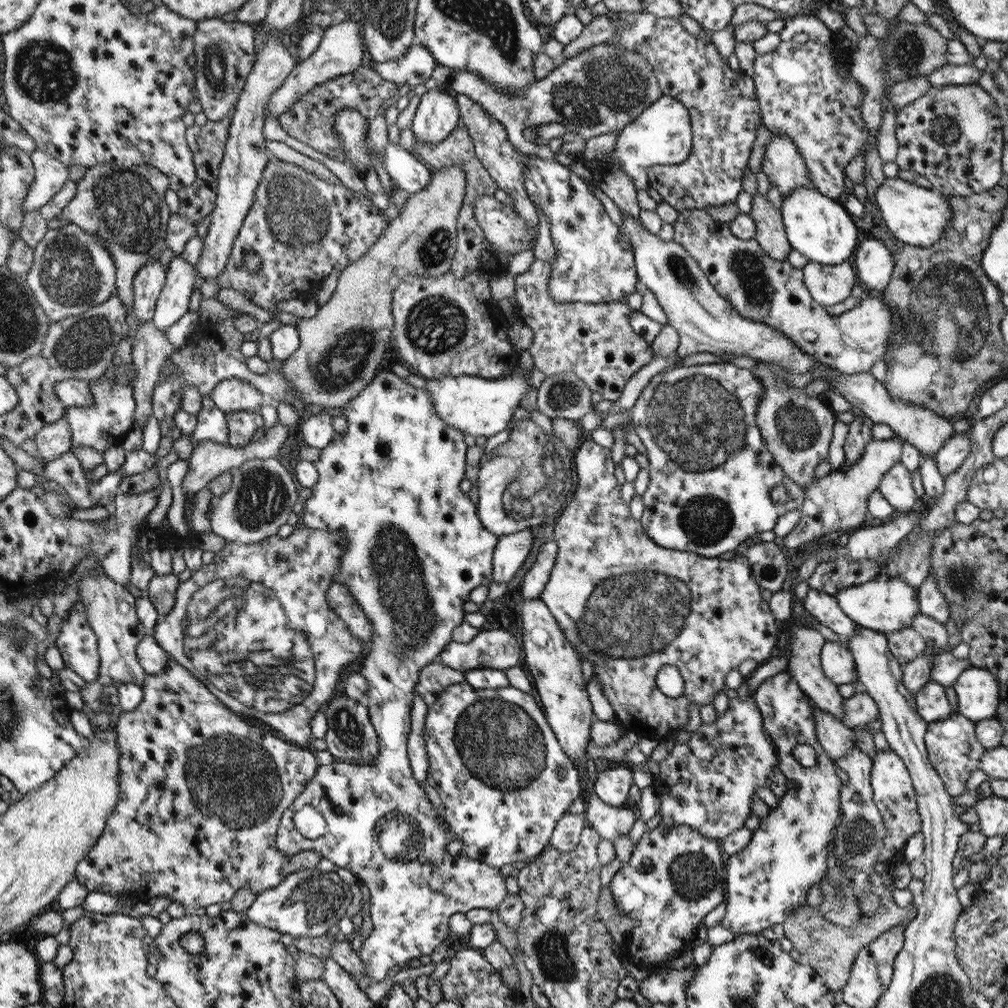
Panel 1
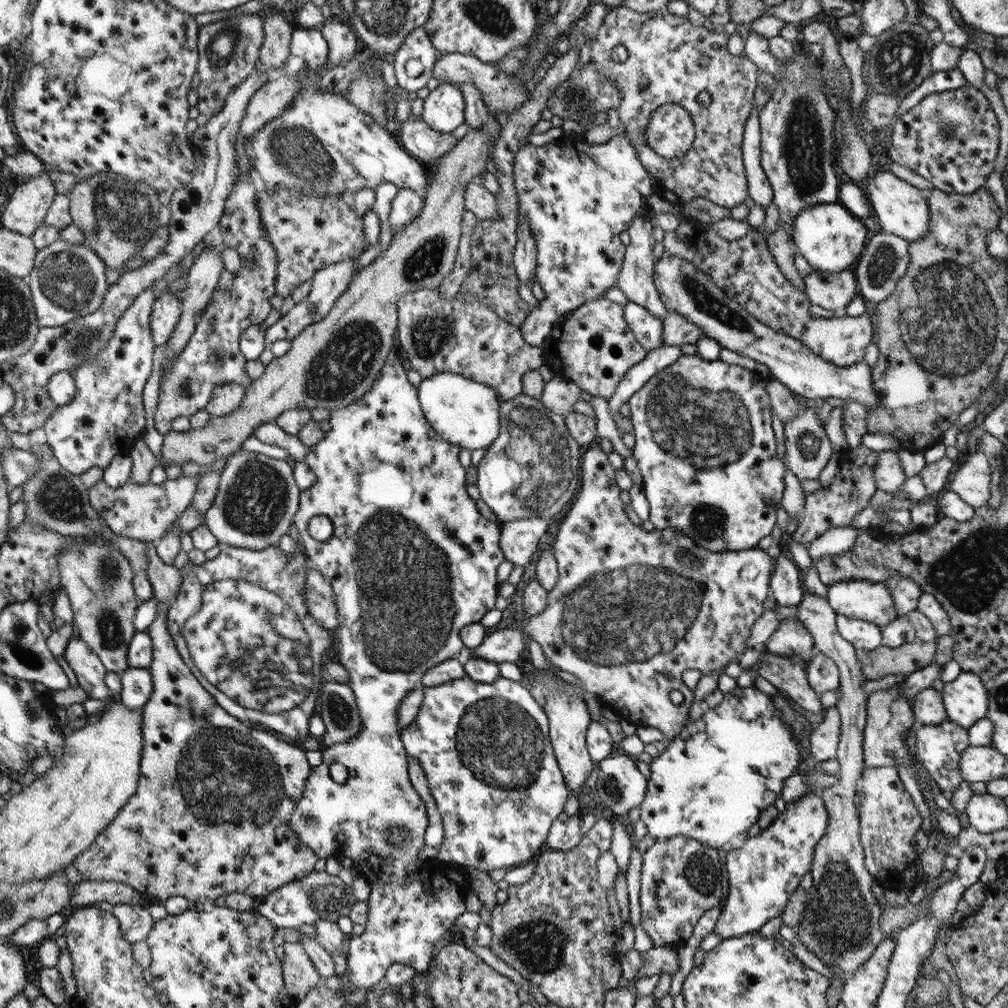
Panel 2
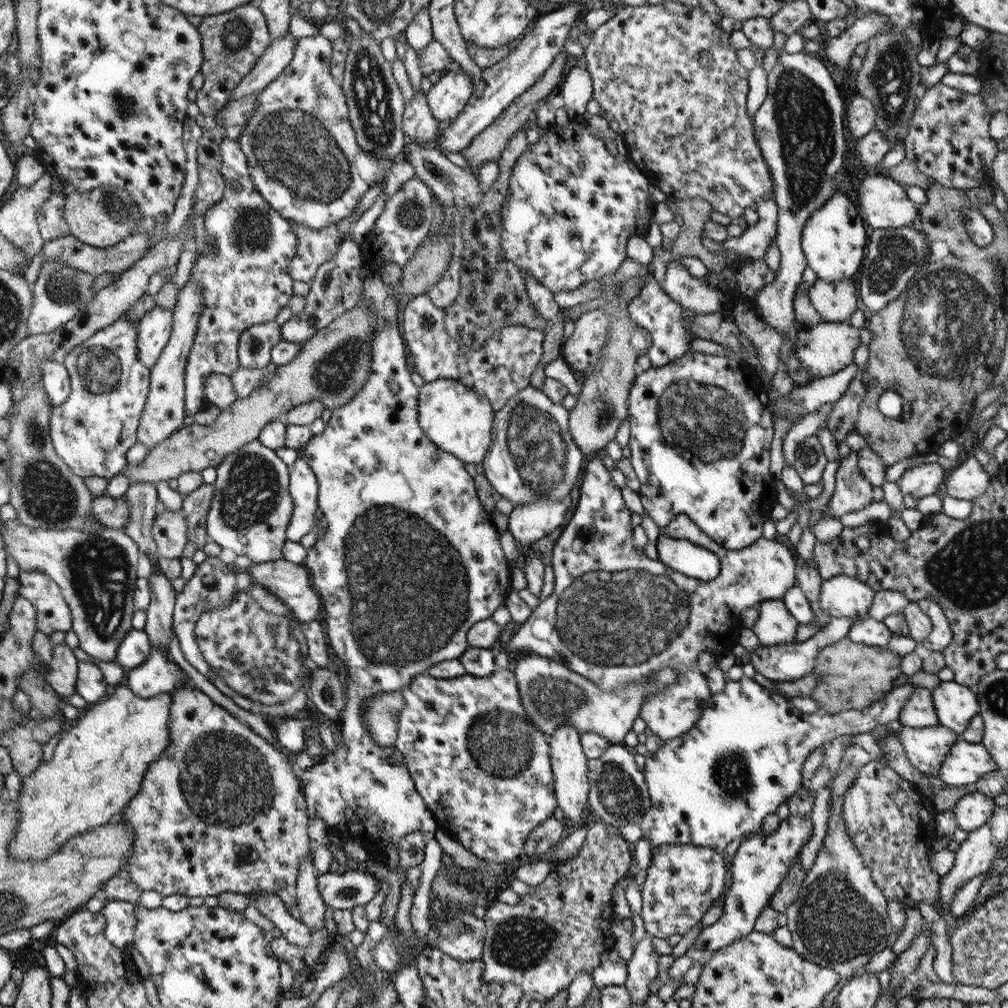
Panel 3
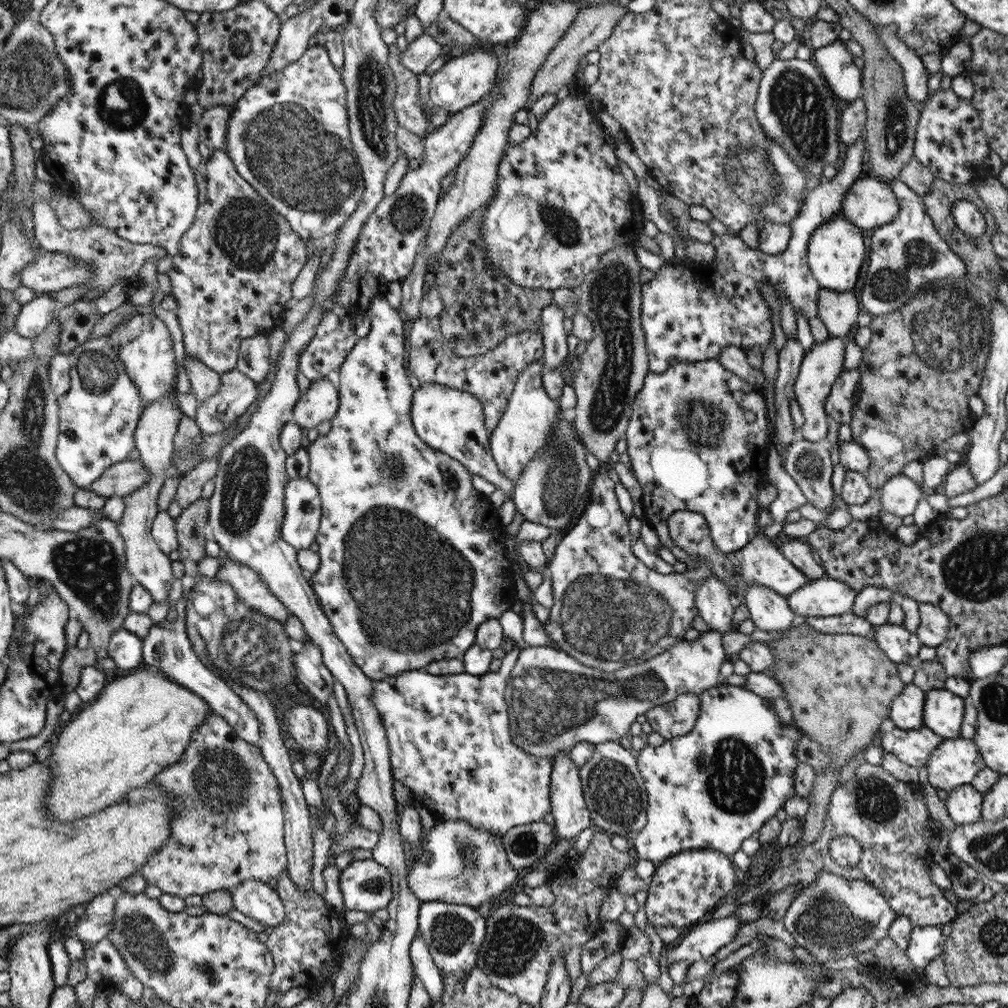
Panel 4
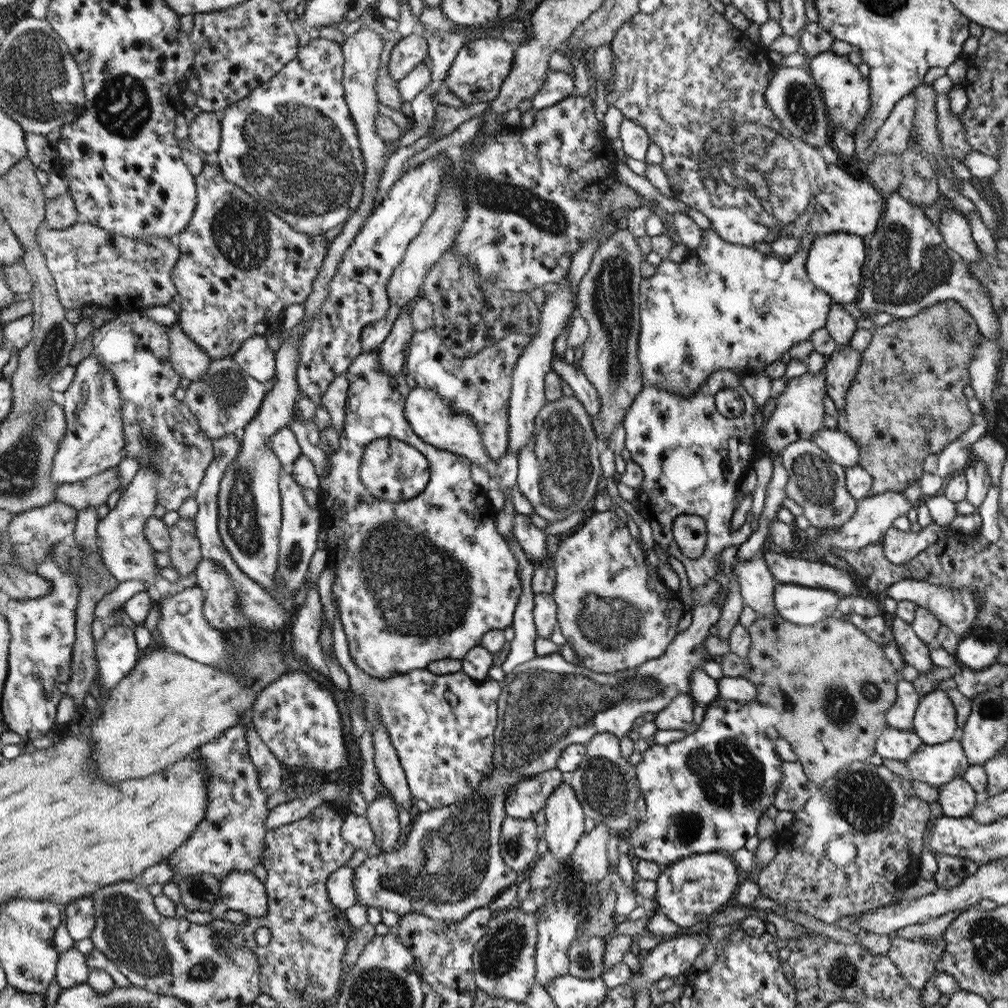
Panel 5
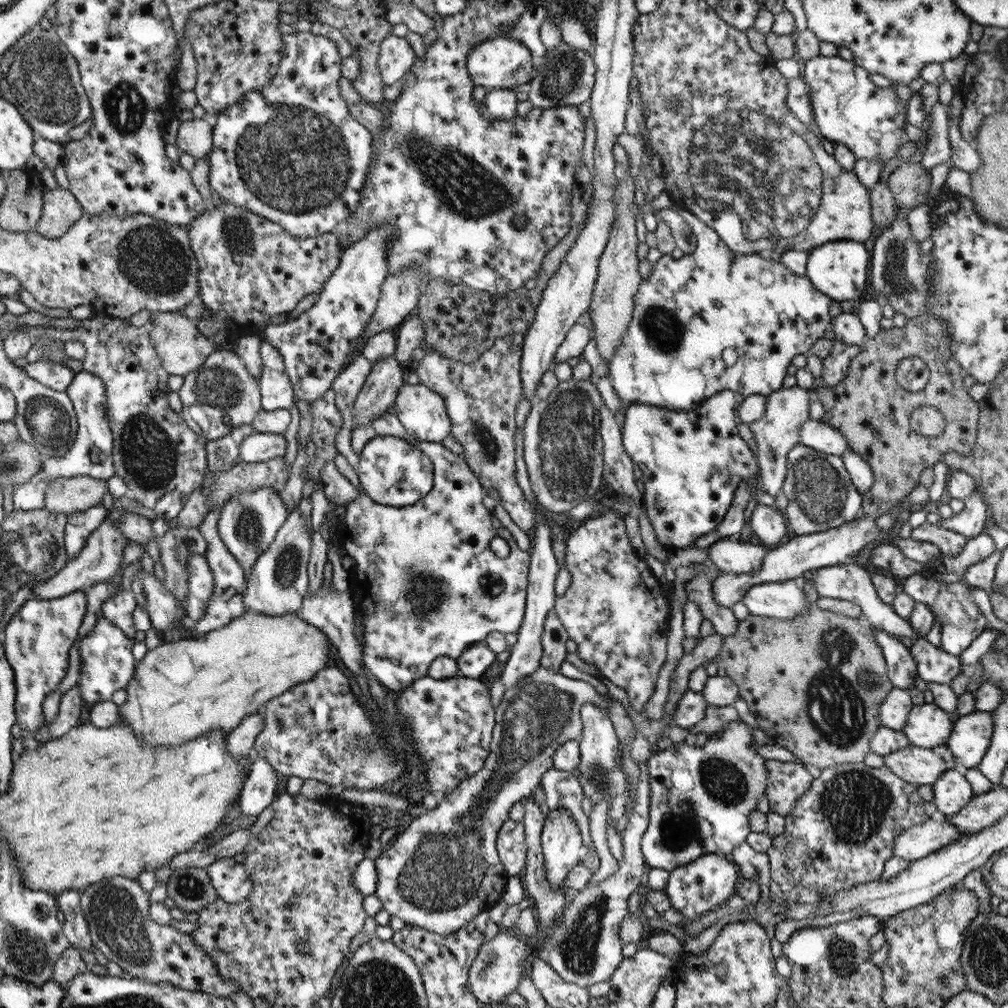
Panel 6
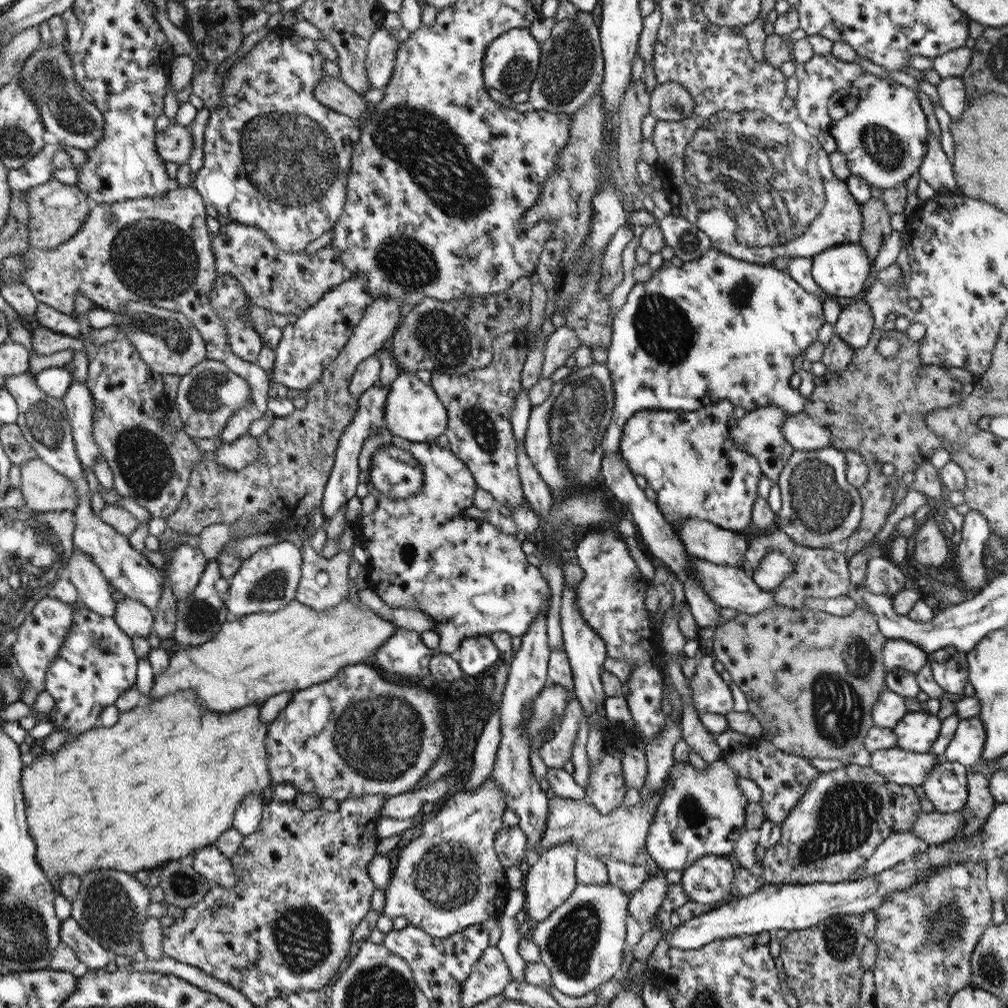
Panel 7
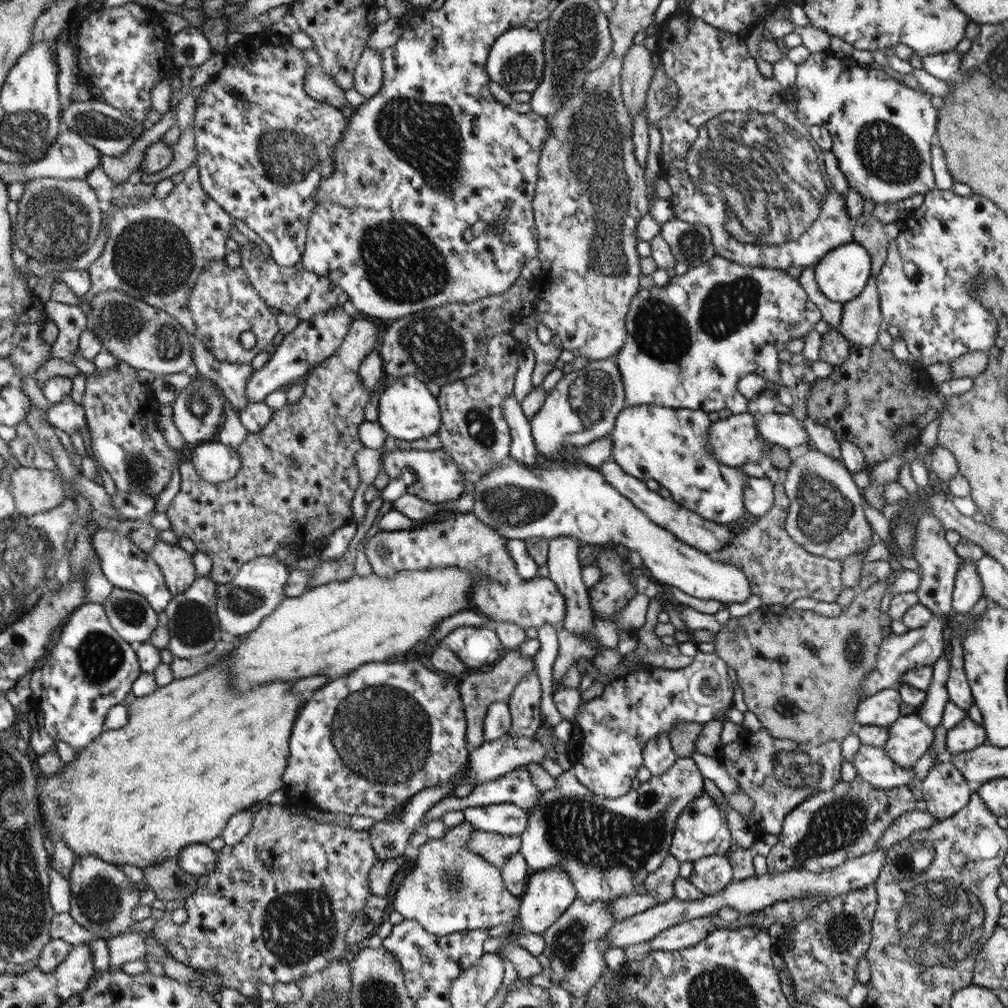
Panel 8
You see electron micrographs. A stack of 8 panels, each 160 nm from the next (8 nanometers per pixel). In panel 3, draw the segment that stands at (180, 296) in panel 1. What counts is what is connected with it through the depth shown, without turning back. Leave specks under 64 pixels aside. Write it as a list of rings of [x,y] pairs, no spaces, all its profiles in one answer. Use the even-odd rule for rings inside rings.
[[[155,307],[136,322],[140,360],[148,368],[153,368],[158,362],[163,348],[170,342],[173,327],[174,312],[166,308]]]

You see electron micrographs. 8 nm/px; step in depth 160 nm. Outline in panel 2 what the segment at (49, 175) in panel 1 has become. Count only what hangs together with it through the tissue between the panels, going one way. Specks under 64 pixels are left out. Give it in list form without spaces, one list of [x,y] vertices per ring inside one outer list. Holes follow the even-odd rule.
[[[48,170],[42,171],[16,187],[2,213],[1,226],[31,238],[56,195]]]

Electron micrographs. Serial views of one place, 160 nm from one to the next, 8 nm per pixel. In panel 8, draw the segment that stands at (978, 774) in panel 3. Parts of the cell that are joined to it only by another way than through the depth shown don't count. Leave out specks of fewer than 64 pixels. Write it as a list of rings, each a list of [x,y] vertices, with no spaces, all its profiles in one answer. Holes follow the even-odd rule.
[[[860,746],[851,763],[857,775],[874,788],[888,790],[890,788],[908,785],[914,778],[914,770],[904,770],[888,758],[884,748]]]

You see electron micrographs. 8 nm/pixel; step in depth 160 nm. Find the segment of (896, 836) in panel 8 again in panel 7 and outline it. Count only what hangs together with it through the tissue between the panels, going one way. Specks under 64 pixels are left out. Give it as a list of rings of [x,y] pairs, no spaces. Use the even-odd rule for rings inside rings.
[[[931,811],[919,816],[910,831],[920,837],[927,846],[931,846],[940,845],[946,840],[953,838],[965,826],[967,826],[967,820],[962,811],[955,813]]]

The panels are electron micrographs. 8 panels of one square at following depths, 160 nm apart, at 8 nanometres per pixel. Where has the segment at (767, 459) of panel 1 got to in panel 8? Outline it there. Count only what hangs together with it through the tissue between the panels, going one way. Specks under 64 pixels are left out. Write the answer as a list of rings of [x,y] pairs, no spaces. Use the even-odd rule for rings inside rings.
[[[652,404],[627,406],[620,411],[611,434],[608,434],[613,440],[612,460],[619,464],[624,472],[638,480],[656,480],[661,487],[670,492],[674,501],[701,518],[722,525],[736,522],[747,511],[744,489],[750,476],[740,467],[722,464],[709,453],[711,423],[708,413],[702,410],[664,408]]]

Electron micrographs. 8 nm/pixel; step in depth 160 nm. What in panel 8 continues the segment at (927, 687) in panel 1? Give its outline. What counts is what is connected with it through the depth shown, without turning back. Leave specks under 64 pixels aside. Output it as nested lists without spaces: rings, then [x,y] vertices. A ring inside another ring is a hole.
[[[896,688],[880,690],[880,692],[863,699],[855,712],[855,720],[859,726],[889,727],[900,718],[900,703],[902,701]]]

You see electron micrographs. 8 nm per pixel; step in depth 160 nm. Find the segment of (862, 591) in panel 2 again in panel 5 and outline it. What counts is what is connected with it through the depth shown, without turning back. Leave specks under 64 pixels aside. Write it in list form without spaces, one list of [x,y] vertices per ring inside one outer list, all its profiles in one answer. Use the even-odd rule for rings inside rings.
[[[777,582],[773,594],[774,606],[779,614],[779,618],[801,625],[820,623],[826,617],[837,614],[837,604],[840,604],[842,599],[843,596],[833,590],[808,588],[797,584],[782,584]]]

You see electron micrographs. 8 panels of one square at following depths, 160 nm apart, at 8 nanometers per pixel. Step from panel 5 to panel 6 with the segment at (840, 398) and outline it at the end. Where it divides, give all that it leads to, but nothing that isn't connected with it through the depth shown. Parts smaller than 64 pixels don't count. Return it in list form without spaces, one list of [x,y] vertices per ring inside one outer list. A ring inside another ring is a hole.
[[[833,341],[831,353],[823,358],[822,378],[825,385],[834,387],[846,377],[852,359],[860,354],[862,345],[848,345],[842,341]]]

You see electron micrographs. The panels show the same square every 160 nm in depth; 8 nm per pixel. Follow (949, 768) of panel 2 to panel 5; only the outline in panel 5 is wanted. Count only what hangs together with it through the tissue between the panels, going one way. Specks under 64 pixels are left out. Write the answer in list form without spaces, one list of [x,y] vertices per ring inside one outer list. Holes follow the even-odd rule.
[[[887,727],[876,740],[875,752],[882,759],[906,761],[922,747],[920,736],[908,730]]]

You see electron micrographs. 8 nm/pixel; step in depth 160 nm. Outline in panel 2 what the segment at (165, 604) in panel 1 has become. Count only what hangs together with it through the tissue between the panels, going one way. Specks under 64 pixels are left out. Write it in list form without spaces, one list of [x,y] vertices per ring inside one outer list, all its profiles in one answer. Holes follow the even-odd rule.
[[[143,541],[147,546],[149,554],[149,565],[147,566],[146,575],[149,578],[153,588],[154,598],[160,603],[165,604],[172,598],[172,594],[179,592],[183,576],[177,567],[170,564],[164,564],[160,556],[156,554],[155,546],[151,541]]]

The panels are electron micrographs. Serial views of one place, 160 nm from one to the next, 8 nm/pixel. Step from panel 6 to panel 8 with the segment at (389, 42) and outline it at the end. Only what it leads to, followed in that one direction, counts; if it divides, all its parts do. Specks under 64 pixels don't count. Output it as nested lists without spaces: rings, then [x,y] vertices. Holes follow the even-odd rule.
[[[366,47],[355,68],[354,86],[367,100],[375,95],[380,89],[383,81],[382,55],[380,50]]]

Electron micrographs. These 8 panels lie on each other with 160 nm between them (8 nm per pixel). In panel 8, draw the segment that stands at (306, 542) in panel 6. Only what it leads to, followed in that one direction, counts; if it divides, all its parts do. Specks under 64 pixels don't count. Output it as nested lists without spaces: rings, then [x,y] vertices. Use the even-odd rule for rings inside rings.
[[[261,556],[240,567],[231,583],[217,585],[217,617],[228,639],[252,632],[284,599],[289,570],[284,562]]]

